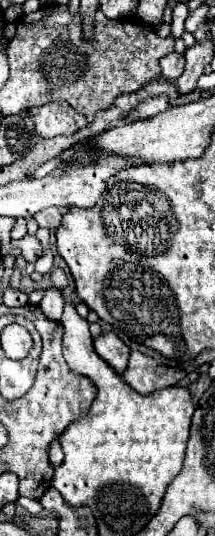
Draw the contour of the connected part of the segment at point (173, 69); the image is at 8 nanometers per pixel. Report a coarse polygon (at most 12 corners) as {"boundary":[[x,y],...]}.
{"boundary":[[183,54],[161,58],[161,76],[175,82],[185,68]]}

